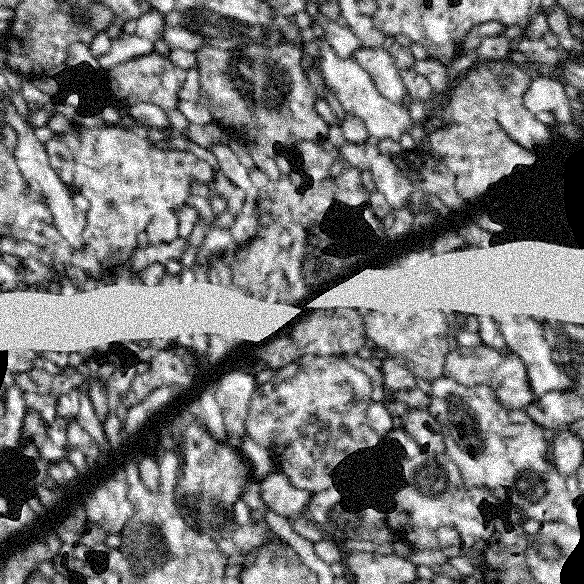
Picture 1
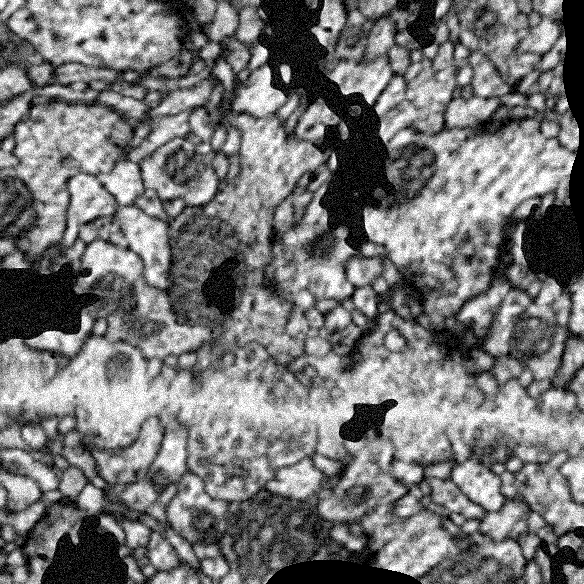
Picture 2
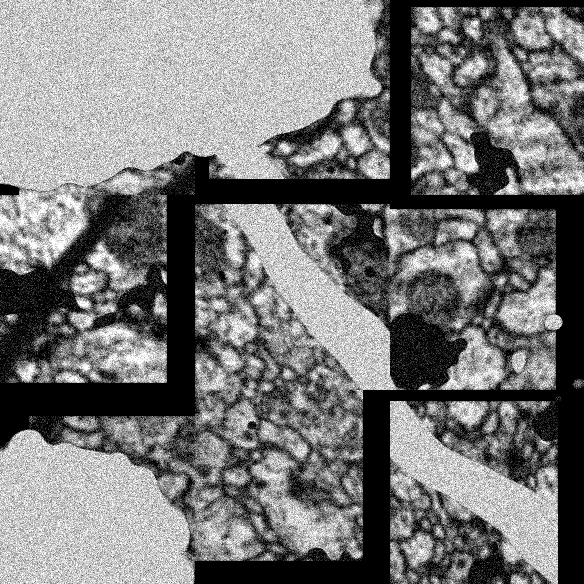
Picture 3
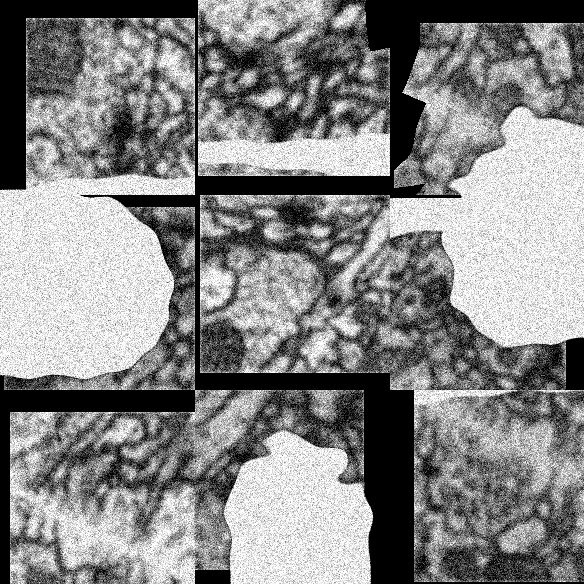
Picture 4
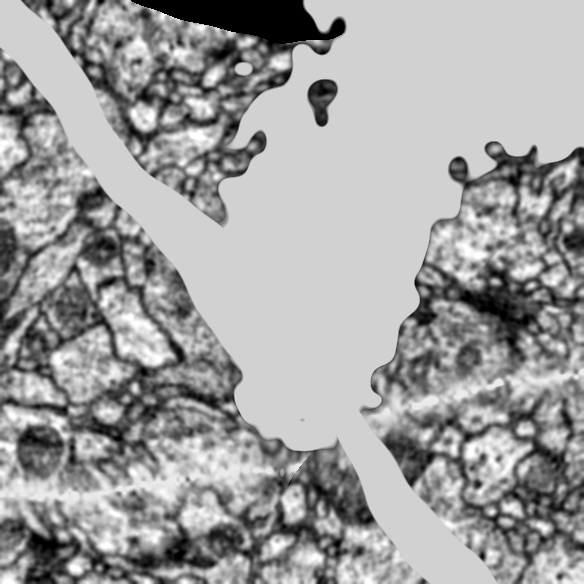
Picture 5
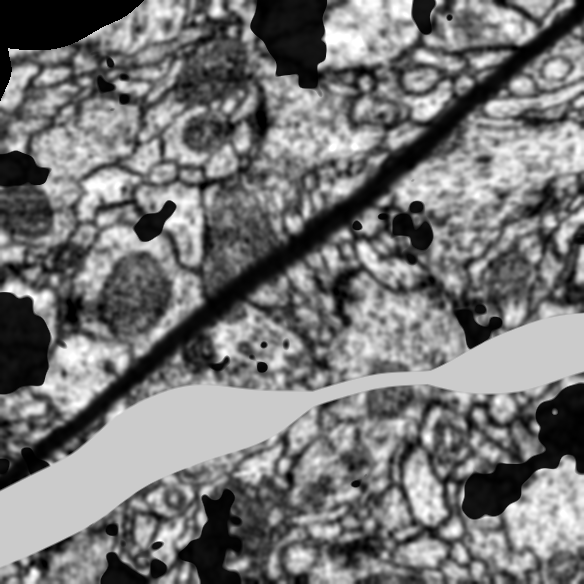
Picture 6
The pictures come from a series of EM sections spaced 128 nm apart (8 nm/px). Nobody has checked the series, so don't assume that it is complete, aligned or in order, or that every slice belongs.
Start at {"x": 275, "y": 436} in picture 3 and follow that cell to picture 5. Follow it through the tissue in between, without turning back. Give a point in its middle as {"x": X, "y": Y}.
{"x": 294, "y": 502}

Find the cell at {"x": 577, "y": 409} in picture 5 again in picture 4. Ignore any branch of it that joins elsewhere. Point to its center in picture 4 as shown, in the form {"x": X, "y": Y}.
{"x": 118, "y": 515}

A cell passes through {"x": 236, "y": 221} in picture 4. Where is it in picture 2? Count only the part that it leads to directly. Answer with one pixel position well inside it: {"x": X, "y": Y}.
{"x": 67, "y": 74}

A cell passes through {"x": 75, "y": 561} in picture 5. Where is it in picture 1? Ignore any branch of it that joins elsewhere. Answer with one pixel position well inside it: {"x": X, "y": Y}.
{"x": 463, "y": 565}

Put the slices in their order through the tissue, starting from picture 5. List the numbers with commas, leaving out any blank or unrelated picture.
5, 1, 4, 2, 6, 3

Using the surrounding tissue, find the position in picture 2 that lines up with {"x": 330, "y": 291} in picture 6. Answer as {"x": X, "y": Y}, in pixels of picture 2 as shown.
{"x": 347, "y": 341}

